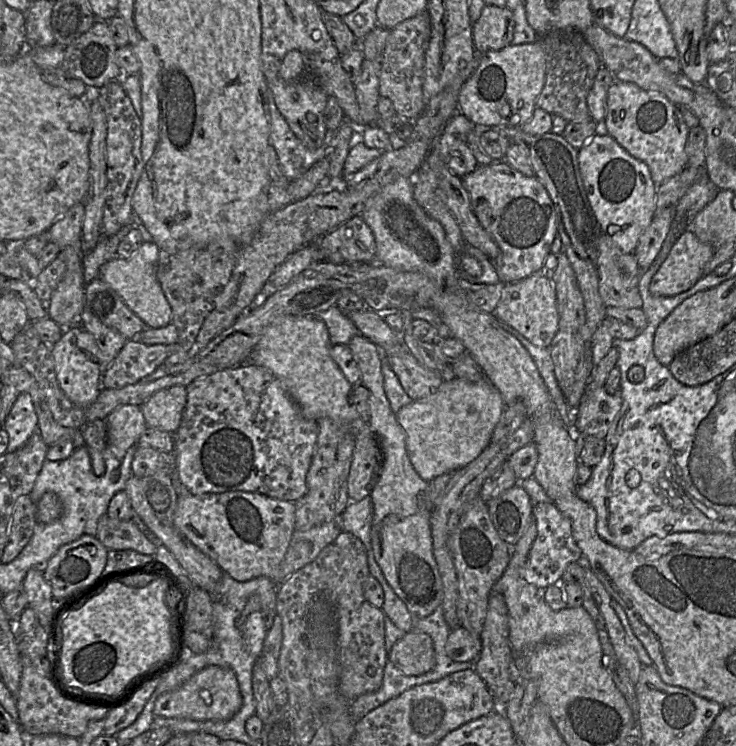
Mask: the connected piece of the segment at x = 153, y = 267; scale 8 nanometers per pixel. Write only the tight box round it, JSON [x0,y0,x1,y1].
[99,242,172,328]

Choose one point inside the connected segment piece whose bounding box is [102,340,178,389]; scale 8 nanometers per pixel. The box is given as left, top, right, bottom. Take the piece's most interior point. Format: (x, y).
(136, 360)

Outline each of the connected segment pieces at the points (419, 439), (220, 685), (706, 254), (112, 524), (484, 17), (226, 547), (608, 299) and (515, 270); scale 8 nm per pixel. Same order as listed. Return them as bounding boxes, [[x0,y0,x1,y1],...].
[[396,378,505,482],[154,666,242,720],[649,229,715,296],[96,513,158,556],[472,5,515,55],[174,491,296,581],[597,232,642,308],[462,161,557,284]]

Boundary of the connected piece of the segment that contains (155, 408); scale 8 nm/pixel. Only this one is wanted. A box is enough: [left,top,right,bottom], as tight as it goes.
[142,386,187,435]

